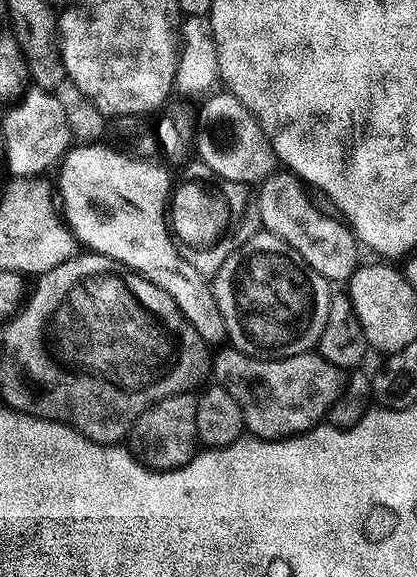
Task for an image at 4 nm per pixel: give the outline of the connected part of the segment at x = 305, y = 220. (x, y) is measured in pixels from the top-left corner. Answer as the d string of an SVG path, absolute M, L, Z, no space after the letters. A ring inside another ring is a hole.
M274 171L273 175L267 177L260 185L257 196L257 209L261 212L261 228L287 242L287 246L295 249L305 259L307 266L311 266L311 270L318 272L324 280L348 281L353 271L359 267L359 259L357 260L359 241L353 235L352 228L336 215L333 217L320 212L308 194L310 195L306 185L292 172Z

